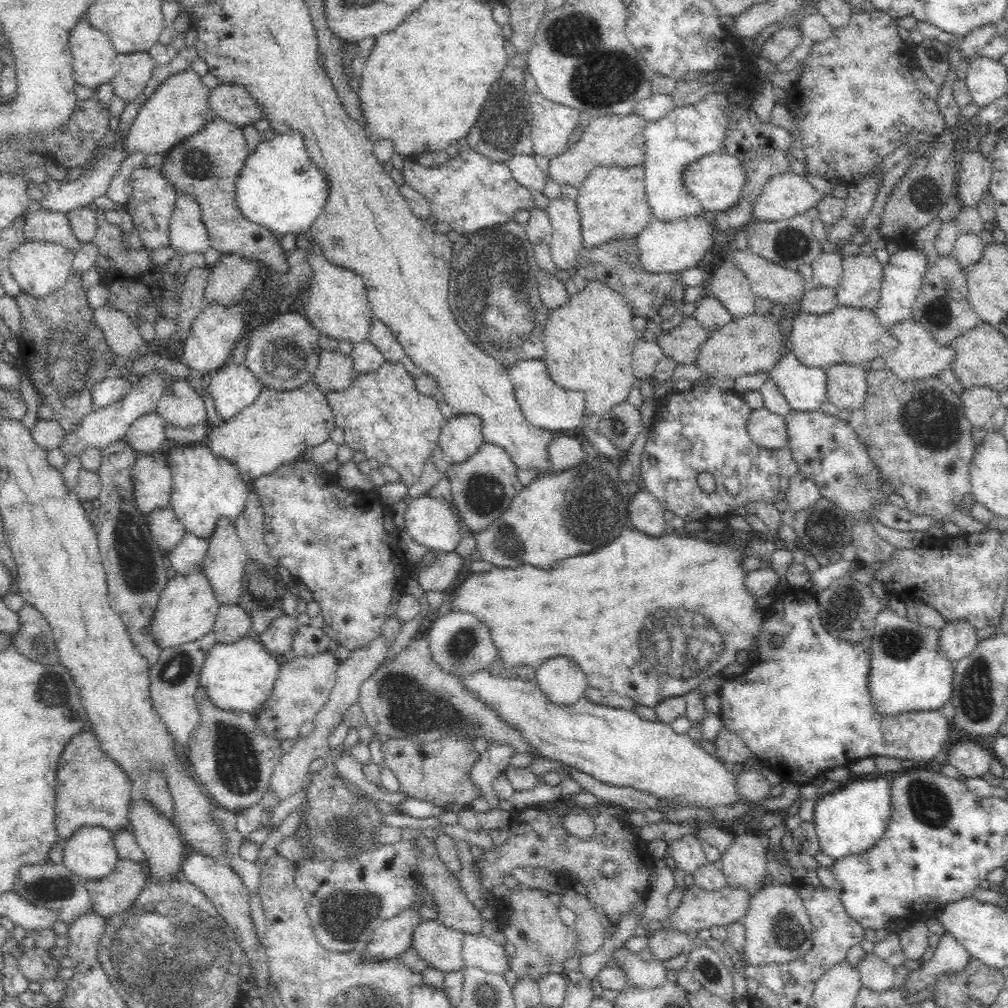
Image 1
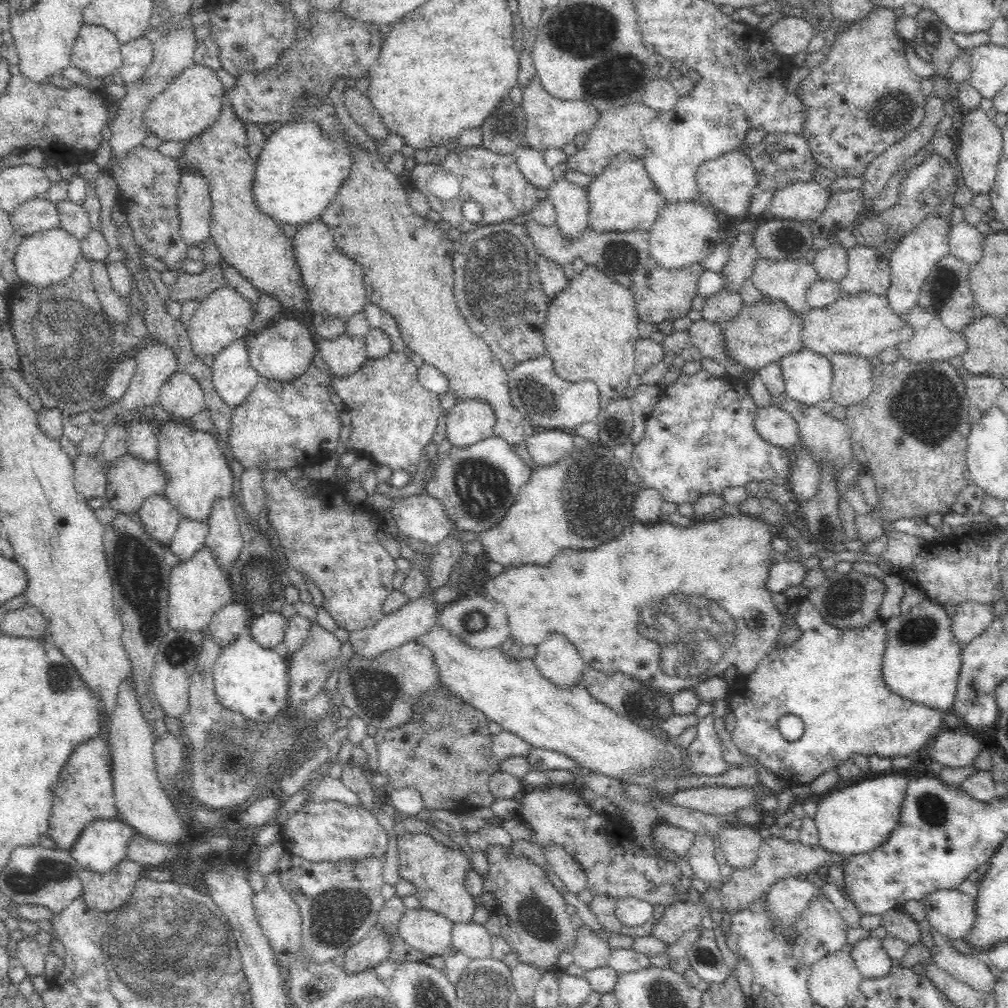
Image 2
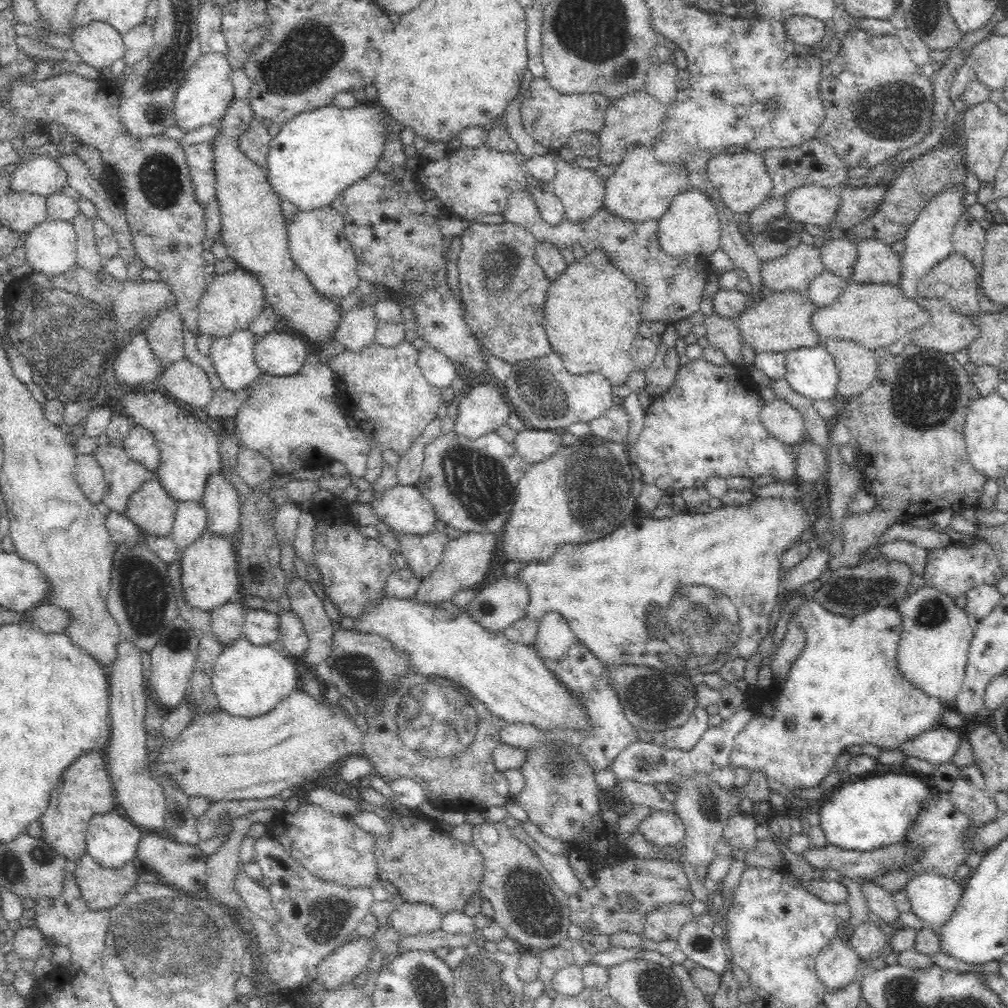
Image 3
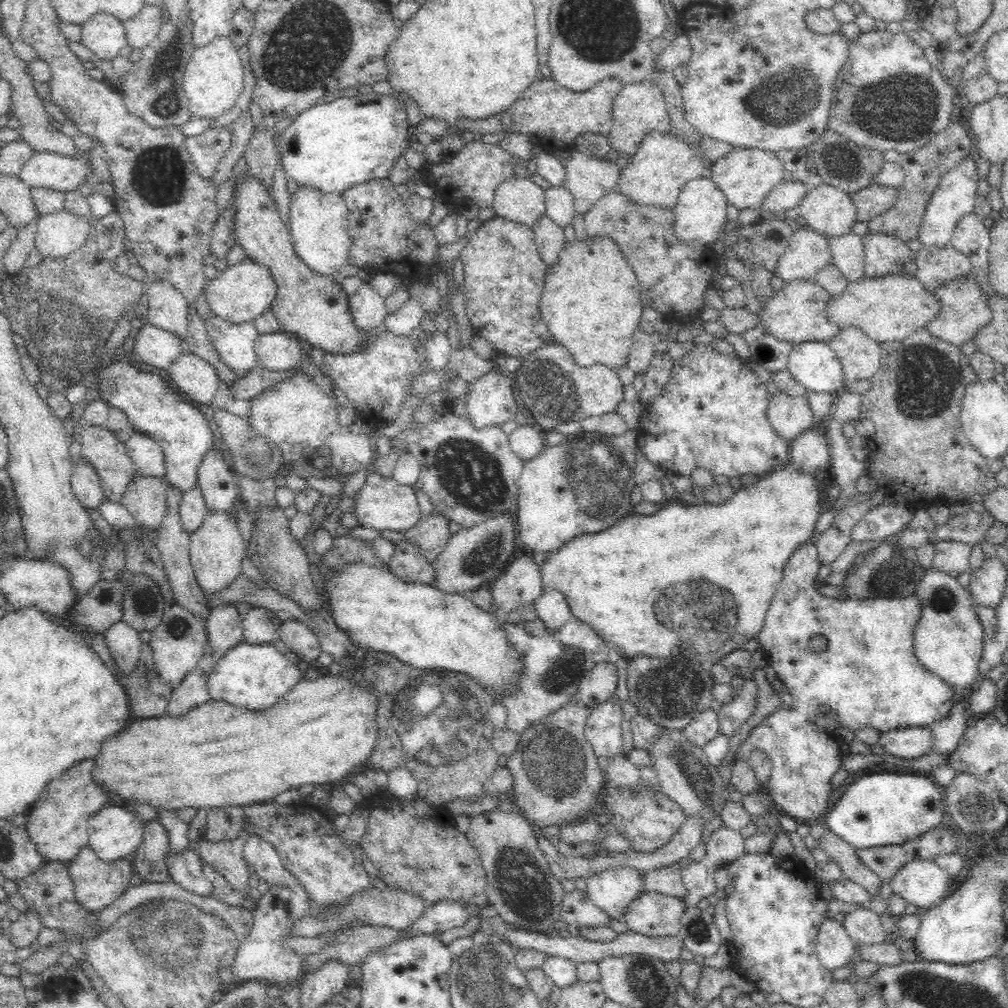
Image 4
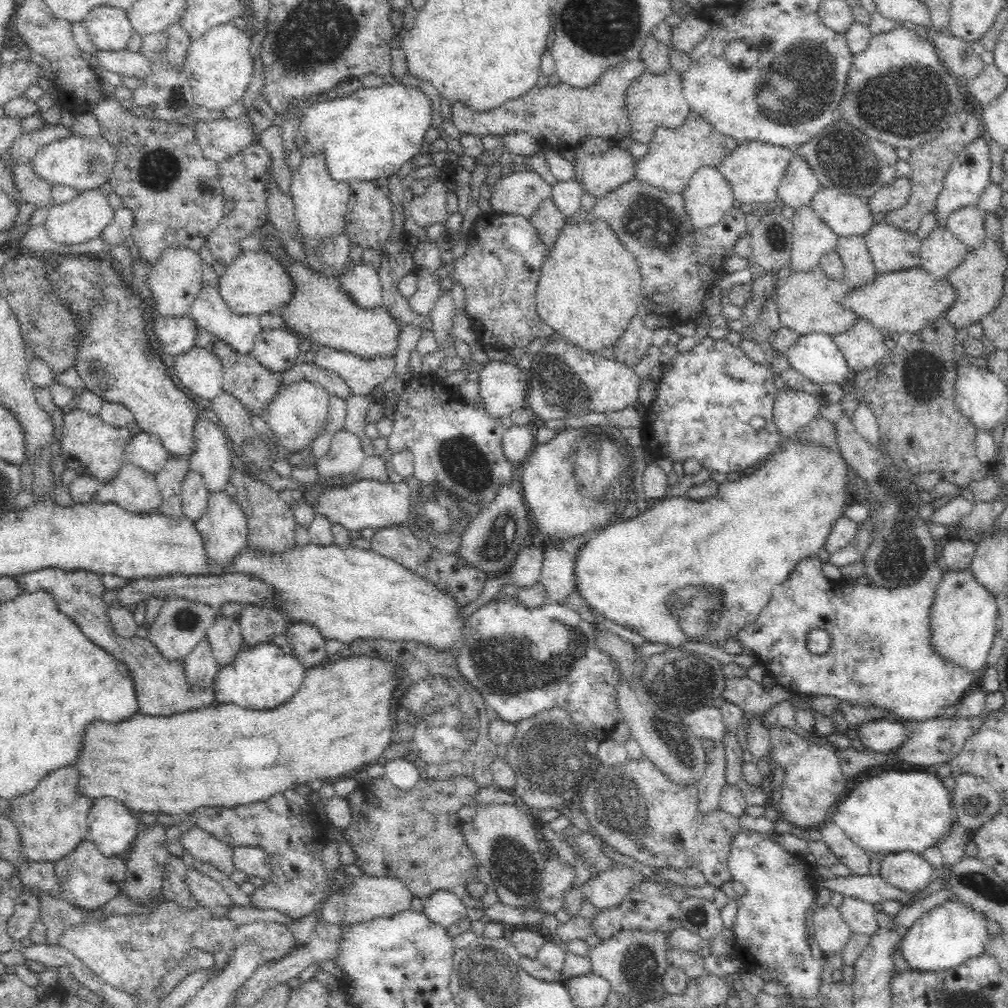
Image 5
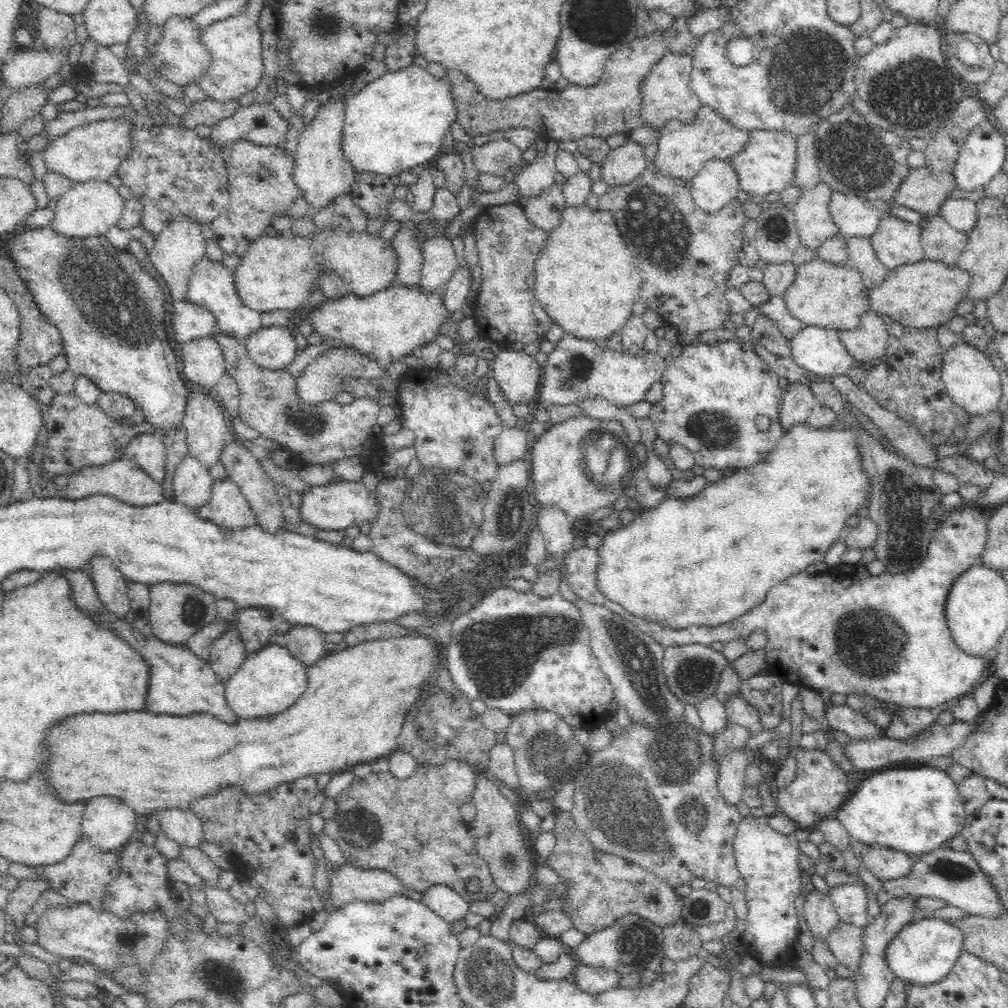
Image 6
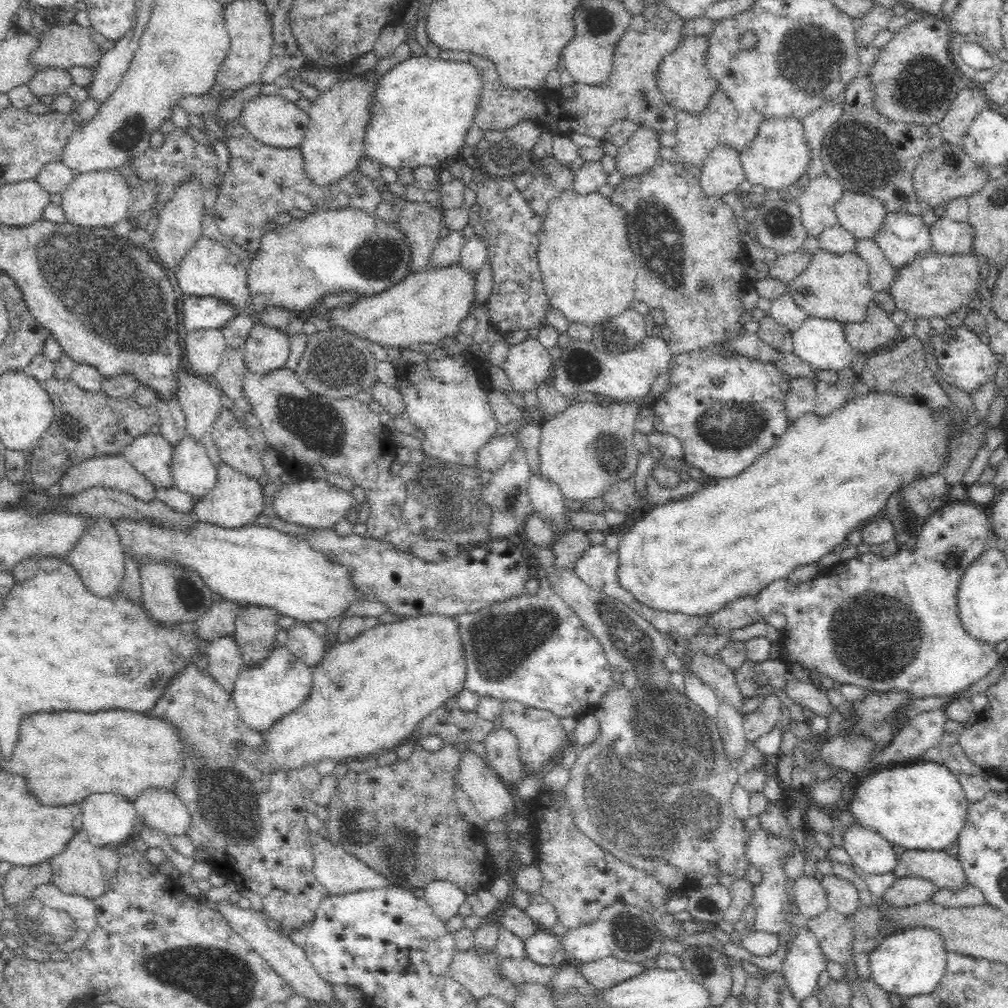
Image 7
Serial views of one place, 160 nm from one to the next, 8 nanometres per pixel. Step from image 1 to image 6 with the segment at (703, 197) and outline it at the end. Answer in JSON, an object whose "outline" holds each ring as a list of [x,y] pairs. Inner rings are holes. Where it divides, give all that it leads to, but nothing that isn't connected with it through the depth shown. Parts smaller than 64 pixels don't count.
{"outline":[[[751,130],[747,145],[730,158],[739,176],[739,190],[755,200],[771,192],[781,192],[792,184],[796,174],[797,137],[790,131]]]}

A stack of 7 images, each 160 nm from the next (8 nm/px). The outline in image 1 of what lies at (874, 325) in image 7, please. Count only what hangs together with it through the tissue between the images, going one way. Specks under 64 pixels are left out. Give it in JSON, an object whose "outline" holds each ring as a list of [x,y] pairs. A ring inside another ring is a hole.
{"outline":[[[846,362],[825,367],[827,399],[840,411],[858,410],[867,397],[867,370]]]}

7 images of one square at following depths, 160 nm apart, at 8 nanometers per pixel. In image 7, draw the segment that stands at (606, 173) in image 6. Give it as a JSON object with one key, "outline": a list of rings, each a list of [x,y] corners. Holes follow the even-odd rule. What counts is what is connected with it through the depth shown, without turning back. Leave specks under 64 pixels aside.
{"outline":[[[640,125],[629,141],[616,149],[617,170],[623,177],[646,173],[656,165],[656,161],[660,160],[660,148],[663,147],[658,138],[656,128]]]}

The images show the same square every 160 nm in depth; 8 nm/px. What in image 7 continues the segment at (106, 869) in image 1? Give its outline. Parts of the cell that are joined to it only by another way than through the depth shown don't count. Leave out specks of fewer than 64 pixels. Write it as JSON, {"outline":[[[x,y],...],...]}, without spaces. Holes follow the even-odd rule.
{"outline":[[[95,793],[81,803],[82,826],[89,834],[95,846],[105,846],[106,843],[119,845],[134,837],[140,826],[133,802],[128,801],[122,794]]]}

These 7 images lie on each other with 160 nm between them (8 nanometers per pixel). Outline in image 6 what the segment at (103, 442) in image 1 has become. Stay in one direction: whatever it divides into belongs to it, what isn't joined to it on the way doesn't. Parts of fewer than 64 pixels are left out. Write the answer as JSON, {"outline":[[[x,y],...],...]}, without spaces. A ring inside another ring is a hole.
{"outline":[[[178,216],[176,220],[168,222],[166,228],[156,236],[152,243],[154,247],[148,251],[150,266],[154,267],[164,278],[173,302],[185,300],[188,294],[188,276],[192,274],[192,266],[205,255],[206,241],[200,231],[201,225],[191,216]]]}

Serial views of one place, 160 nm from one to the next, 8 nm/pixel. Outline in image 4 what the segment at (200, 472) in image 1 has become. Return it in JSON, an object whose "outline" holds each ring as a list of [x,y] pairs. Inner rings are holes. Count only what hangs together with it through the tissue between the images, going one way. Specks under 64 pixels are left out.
{"outline":[[[126,358],[116,360],[112,364],[108,364],[106,368],[100,370],[98,374],[98,388],[100,388],[100,397],[104,399],[110,407],[120,409],[127,414],[131,428],[134,432],[148,435],[152,437],[163,448],[163,455],[165,460],[165,476],[166,482],[170,481],[172,485],[178,487],[183,492],[192,486],[196,486],[198,482],[197,470],[200,462],[204,458],[206,452],[212,446],[217,438],[215,435],[216,430],[214,424],[211,424],[204,413],[194,407],[190,402],[182,401],[182,396],[172,392],[170,386],[164,377],[156,374],[150,374],[146,370],[140,370],[138,366],[130,364]]]}

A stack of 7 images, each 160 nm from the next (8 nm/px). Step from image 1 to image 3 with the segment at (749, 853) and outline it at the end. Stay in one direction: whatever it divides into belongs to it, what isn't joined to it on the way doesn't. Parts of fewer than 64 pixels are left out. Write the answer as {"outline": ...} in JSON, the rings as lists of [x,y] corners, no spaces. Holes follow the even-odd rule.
{"outline":[[[733,812],[723,830],[725,842],[729,842],[733,848],[738,850],[751,850],[754,852],[758,843],[756,833],[754,833],[756,826],[757,824],[752,813]]]}

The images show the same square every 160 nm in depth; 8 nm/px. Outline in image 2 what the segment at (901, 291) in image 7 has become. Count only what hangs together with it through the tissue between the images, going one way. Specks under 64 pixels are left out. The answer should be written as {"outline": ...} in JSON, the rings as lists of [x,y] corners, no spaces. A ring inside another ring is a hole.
{"outline":[[[860,292],[841,294],[836,302],[825,308],[805,311],[802,316],[801,341],[803,346],[816,354],[829,357],[831,354],[859,354],[864,358],[879,356],[886,348],[895,347],[908,340],[912,327],[902,316],[894,314],[885,295]]]}

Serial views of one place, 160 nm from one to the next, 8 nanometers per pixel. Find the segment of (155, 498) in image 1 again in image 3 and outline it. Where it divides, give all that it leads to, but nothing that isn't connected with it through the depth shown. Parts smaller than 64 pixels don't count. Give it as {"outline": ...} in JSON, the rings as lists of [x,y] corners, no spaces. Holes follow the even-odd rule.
{"outline":[[[100,445],[94,457],[100,463],[104,475],[102,501],[110,511],[116,513],[124,514],[132,492],[156,477],[155,471],[148,470],[130,458],[122,445]]]}

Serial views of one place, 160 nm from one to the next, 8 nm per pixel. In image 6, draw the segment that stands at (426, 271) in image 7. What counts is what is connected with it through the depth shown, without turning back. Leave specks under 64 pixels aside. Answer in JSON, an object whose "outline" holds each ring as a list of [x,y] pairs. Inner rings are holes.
{"outline":[[[391,284],[387,289],[379,290],[368,296],[356,296],[348,293],[339,299],[326,299],[320,306],[308,312],[308,321],[323,340],[343,342],[346,346],[357,350],[360,354],[370,357],[382,368],[396,360],[403,360],[415,349],[435,341],[442,334],[442,326],[455,320],[454,314],[449,312],[444,301],[444,294],[428,294],[422,292],[419,285],[404,286]]]}

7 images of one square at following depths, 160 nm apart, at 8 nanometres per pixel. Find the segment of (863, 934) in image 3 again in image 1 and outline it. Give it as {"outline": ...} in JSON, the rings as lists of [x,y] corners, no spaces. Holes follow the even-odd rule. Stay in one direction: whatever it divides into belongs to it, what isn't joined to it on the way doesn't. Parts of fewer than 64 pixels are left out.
{"outline":[[[866,952],[857,966],[861,986],[875,992],[885,992],[894,986],[894,967],[873,952]]]}

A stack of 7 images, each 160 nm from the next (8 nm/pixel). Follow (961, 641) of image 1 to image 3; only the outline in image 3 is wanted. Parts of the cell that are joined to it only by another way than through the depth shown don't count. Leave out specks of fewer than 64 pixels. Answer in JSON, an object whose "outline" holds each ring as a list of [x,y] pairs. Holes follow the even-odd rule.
{"outline":[[[979,585],[973,587],[966,595],[966,606],[963,608],[970,623],[982,621],[998,606],[1003,596],[996,585]]]}

